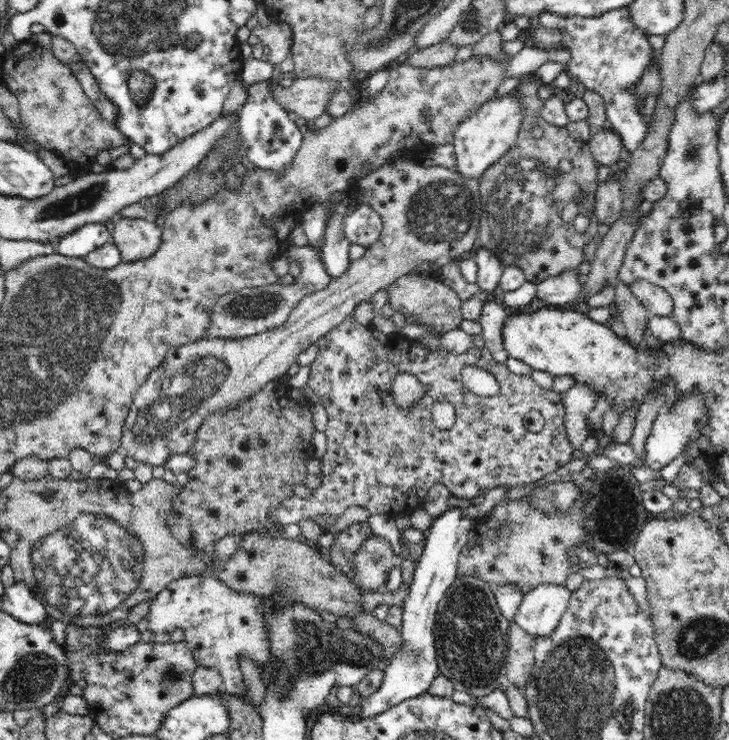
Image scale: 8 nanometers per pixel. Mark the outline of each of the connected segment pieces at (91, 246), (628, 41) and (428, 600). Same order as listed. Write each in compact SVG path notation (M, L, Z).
M94 222L76 229L72 234L62 236L54 244L56 253L66 257L86 257L104 244L111 243L111 236L105 223Z
M628 7L609 10L594 17L563 17L554 13L540 13L538 20L542 27L558 30L562 34L562 44L570 51L571 56L566 63L566 72L580 83L582 90L589 89L601 94L605 104L608 127L616 132L623 144L624 155L618 164L622 170L626 170L626 165L629 163L627 156L642 144L648 128L648 123L641 114L641 104L633 94L635 84L643 77L644 71L653 59L654 50L650 47L646 34L634 25Z
M450 508L440 517L434 518L429 533L425 538L425 546L419 561L416 563L410 592L405 599L402 613L402 624L399 628L402 635L402 646L394 654L384 671L380 688L362 702L354 710L351 717L356 720L372 718L399 702L422 695L434 678L439 675L437 652L434 638L434 620L438 612L438 602L445 597L446 590L457 578L457 562L460 551L468 540L468 535L475 521L465 510Z

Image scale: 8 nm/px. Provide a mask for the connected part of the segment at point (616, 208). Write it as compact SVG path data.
M606 179L599 183L593 212L598 217L599 224L611 226L616 222L622 211L622 191L620 182Z

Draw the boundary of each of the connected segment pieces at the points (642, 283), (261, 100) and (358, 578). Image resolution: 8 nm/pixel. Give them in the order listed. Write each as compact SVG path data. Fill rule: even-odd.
M636 280L629 286L630 291L644 304L644 307L655 316L673 316L674 306L668 292L648 280Z
M260 81L248 86L247 99L238 113L243 155L252 161L256 167L264 170L280 172L280 170L288 168L292 164L292 158L296 156L296 152L300 148L303 135L296 123L290 119L288 112L274 99L271 82Z
M370 535L354 556L353 582L365 594L384 589L386 574L389 575L403 561L402 556L394 553L390 541L378 535Z

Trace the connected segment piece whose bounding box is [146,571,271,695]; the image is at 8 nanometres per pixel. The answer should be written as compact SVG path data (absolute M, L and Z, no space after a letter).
M208 571L206 574L185 576L170 582L150 601L146 618L148 629L154 634L170 634L176 628L183 629L184 641L192 651L197 666L214 667L222 676L225 692L244 695L247 687L238 665L238 656L242 654L246 658L251 658L261 672L270 665L271 641L268 638L270 627L264 617L266 609L268 604L262 605L259 596L232 590L218 579L214 571Z

